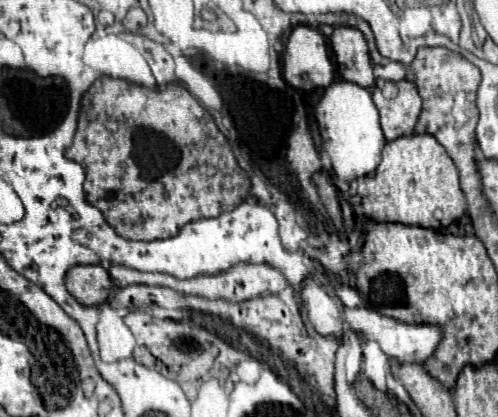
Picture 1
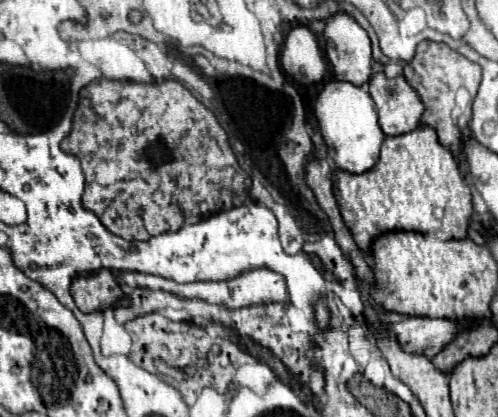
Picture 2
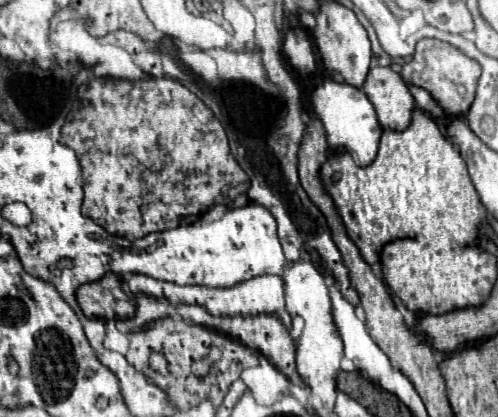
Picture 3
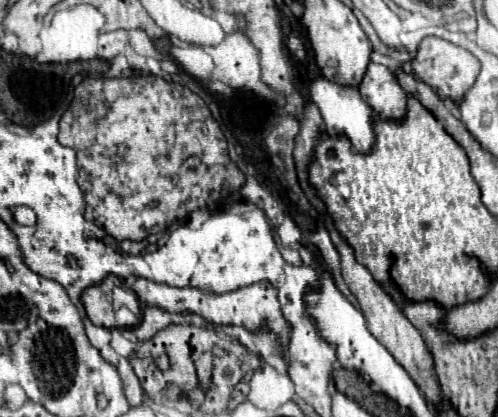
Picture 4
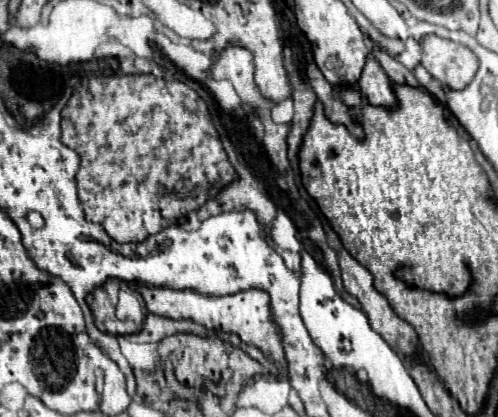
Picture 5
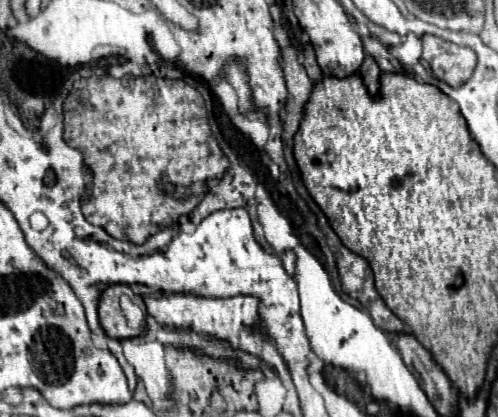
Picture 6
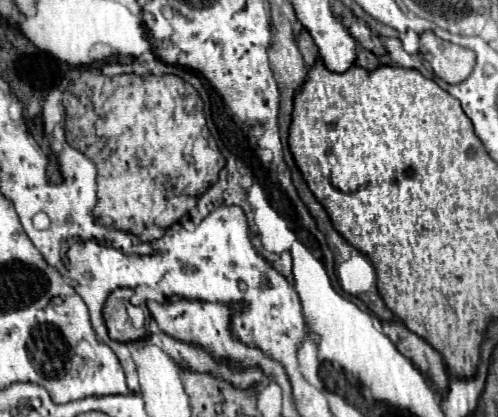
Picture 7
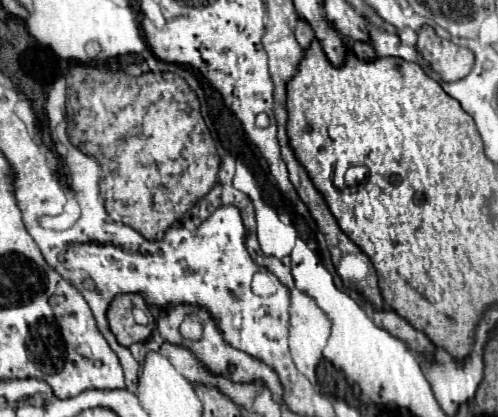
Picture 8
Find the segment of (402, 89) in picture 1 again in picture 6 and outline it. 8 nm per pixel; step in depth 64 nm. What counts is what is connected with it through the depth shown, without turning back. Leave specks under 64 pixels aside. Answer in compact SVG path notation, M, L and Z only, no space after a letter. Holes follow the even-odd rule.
M372 56L364 58L364 64L360 66L360 76L362 76L362 80L364 80L370 96L380 98L380 76L382 76L382 72L380 72L380 68L374 62Z

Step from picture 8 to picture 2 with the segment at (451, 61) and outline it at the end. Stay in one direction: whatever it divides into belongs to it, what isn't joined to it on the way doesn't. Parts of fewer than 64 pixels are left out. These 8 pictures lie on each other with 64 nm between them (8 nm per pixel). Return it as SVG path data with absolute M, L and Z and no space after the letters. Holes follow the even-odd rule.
M426 40L418 44L416 56L404 66L404 78L412 84L412 88L418 92L424 104L424 114L420 124L438 130L440 144L446 146L456 156L462 176L468 178L464 146L466 146L466 136L470 132L470 122L472 122L472 100L478 92L480 78L482 78L480 66L470 62L456 50L448 48L446 44Z

